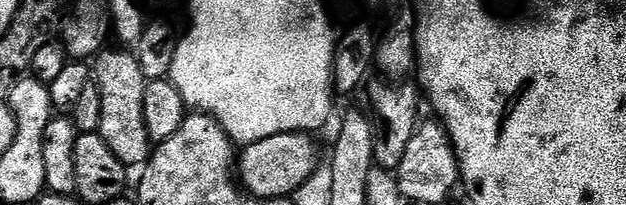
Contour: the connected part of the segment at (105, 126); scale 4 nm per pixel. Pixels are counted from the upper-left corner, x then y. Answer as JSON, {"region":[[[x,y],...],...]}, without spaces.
{"region":[[[110,51],[99,52],[92,61],[92,80],[98,85],[100,94],[100,126],[97,133],[108,151],[127,169],[134,170],[134,167],[137,169],[145,165],[152,151],[144,114],[144,90],[148,81],[144,78],[144,70],[140,70],[140,62],[134,57],[133,51]]]}

